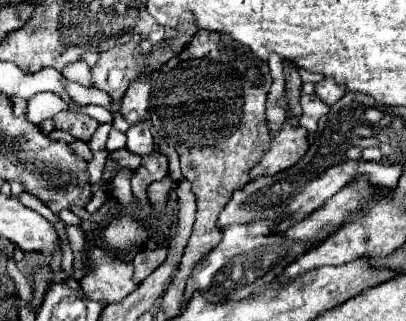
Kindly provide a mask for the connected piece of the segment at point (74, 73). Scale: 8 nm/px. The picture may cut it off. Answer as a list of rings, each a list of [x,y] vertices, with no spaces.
[[[75,61],[75,63],[69,63],[63,71],[61,71],[69,81],[77,81],[85,87],[89,87],[89,65],[85,61]]]

